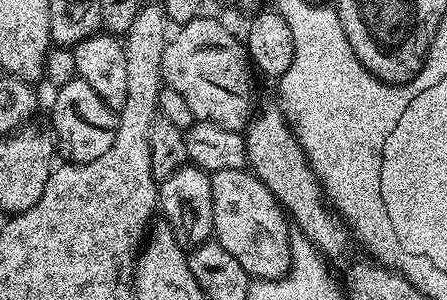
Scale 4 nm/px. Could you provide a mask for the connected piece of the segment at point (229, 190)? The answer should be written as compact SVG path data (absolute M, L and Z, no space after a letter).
M220 169L210 175L210 180L213 238L254 279L281 279L290 269L292 227L278 198L249 169Z

